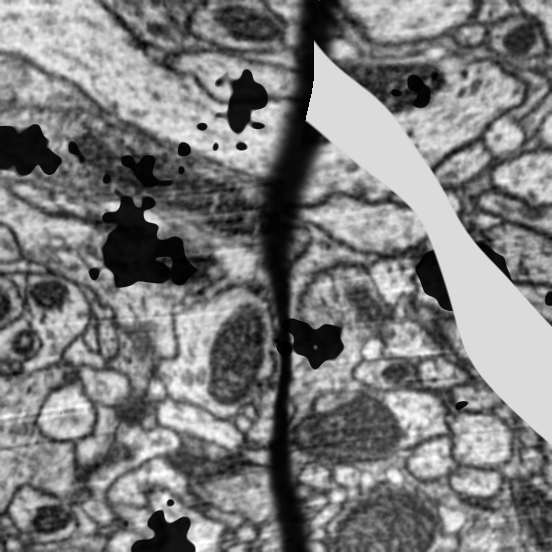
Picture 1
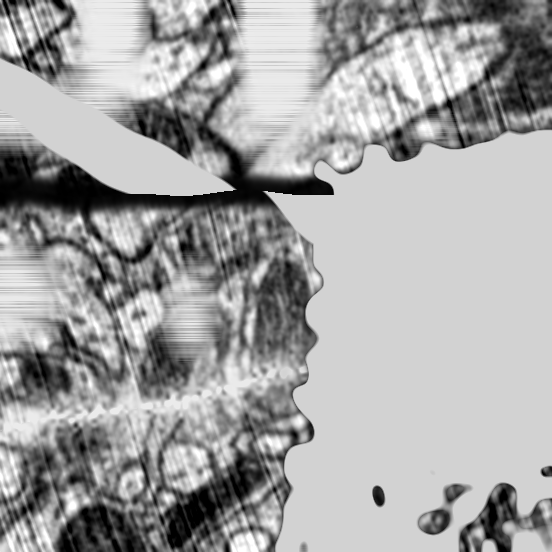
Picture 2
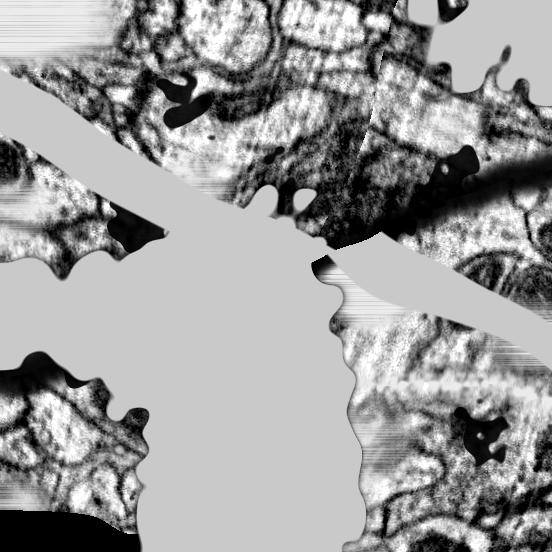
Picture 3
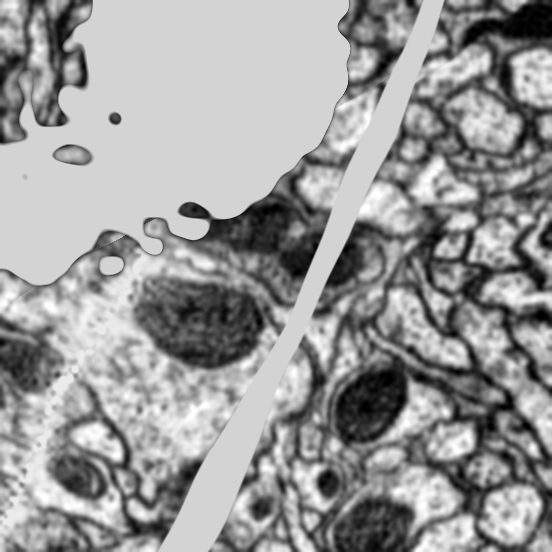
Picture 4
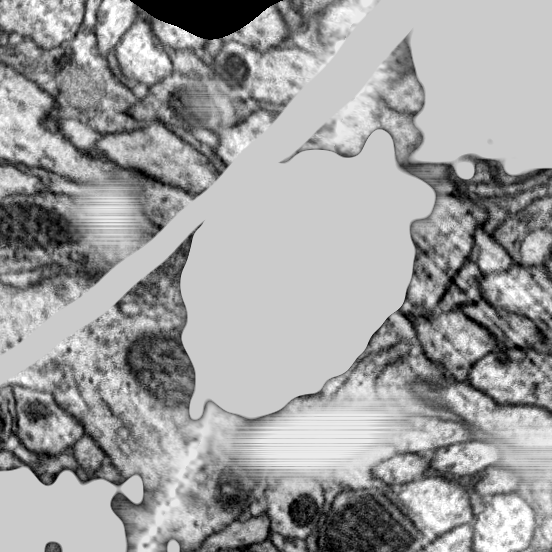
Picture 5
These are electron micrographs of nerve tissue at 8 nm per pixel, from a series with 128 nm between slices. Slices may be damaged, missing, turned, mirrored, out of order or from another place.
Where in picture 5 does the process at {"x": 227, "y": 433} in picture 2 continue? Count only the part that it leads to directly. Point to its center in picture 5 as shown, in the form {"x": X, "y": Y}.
{"x": 239, "y": 536}

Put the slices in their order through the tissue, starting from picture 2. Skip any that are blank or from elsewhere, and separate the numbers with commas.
2, 1, 5, 3, 4

